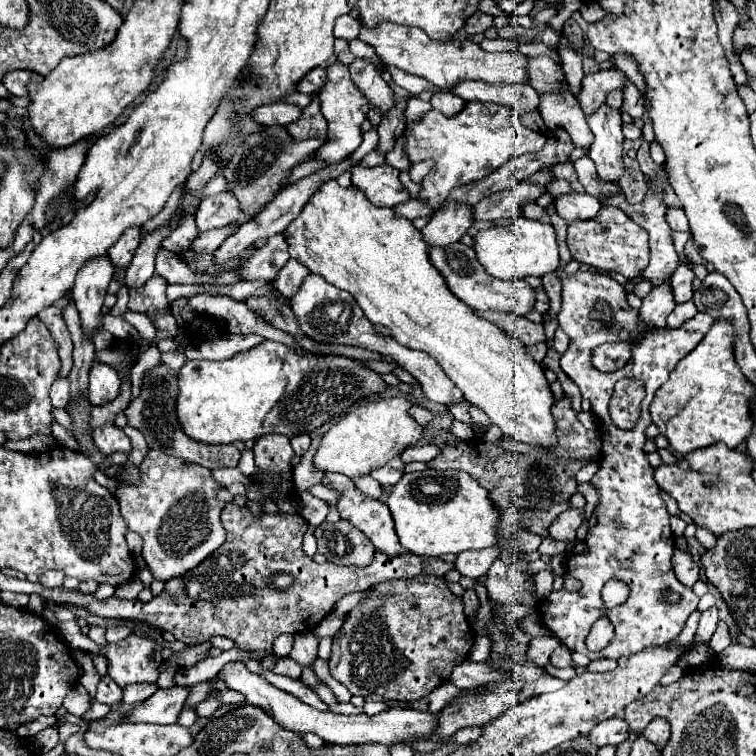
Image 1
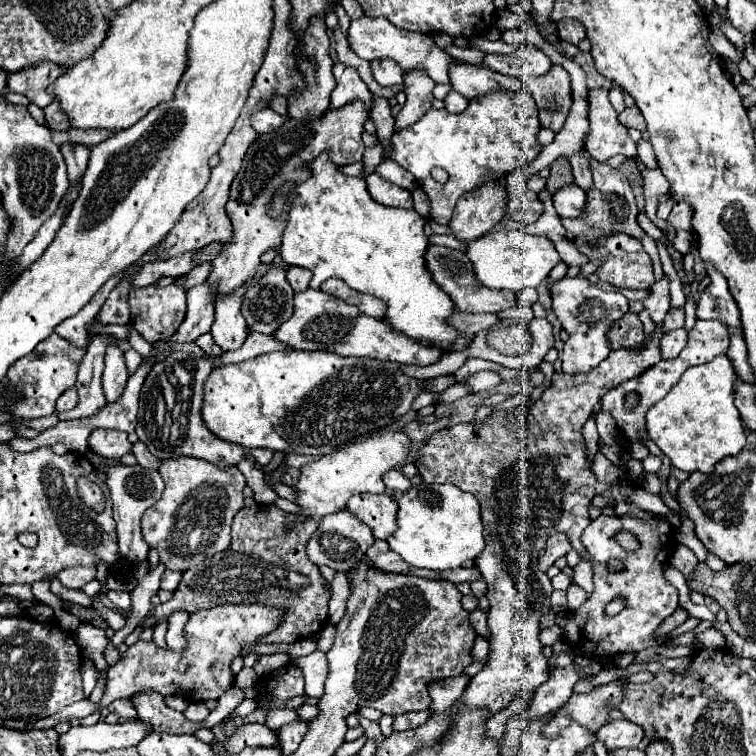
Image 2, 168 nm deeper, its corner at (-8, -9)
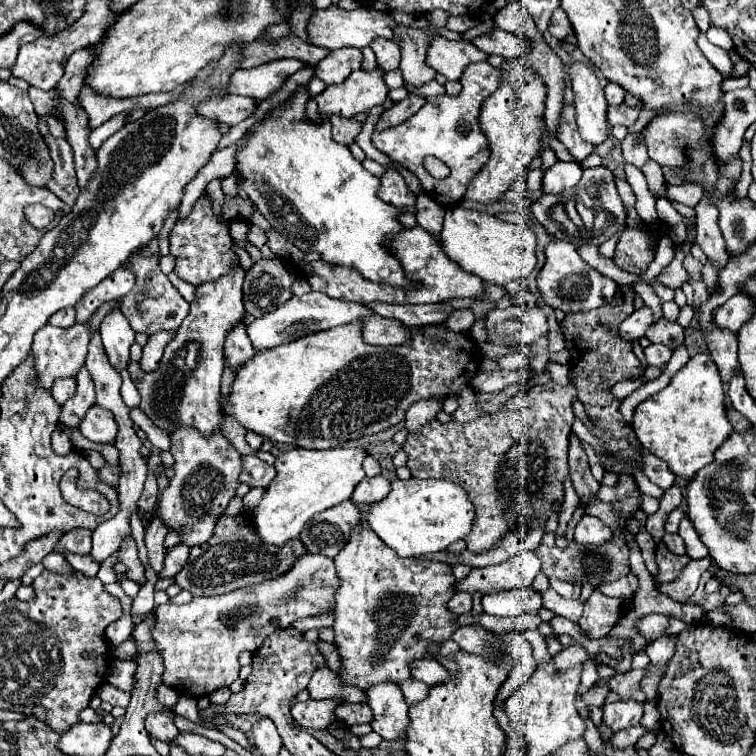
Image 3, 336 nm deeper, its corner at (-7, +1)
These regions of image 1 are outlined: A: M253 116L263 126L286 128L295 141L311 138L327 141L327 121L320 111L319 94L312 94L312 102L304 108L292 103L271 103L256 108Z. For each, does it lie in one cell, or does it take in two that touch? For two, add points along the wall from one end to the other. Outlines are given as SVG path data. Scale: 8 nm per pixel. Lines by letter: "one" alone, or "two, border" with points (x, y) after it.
A: two, border (303, 108), (299, 117), (284, 127)

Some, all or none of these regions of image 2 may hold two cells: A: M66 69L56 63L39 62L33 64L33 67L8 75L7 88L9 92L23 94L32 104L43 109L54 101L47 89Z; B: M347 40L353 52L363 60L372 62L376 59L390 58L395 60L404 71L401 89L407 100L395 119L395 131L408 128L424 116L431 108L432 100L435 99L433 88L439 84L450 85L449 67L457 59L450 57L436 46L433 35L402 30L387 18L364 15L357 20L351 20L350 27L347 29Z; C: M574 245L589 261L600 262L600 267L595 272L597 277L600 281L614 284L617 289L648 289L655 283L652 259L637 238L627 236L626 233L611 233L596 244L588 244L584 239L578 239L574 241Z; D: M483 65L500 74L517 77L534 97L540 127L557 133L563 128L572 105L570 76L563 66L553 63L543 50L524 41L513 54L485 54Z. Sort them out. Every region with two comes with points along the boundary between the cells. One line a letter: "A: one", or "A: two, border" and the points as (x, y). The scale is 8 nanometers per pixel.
A: one
B: two, border (404, 73), (408, 70), (421, 69), (437, 84)
C: one
D: two, border (553, 63), (543, 75), (529, 75), (519, 78)

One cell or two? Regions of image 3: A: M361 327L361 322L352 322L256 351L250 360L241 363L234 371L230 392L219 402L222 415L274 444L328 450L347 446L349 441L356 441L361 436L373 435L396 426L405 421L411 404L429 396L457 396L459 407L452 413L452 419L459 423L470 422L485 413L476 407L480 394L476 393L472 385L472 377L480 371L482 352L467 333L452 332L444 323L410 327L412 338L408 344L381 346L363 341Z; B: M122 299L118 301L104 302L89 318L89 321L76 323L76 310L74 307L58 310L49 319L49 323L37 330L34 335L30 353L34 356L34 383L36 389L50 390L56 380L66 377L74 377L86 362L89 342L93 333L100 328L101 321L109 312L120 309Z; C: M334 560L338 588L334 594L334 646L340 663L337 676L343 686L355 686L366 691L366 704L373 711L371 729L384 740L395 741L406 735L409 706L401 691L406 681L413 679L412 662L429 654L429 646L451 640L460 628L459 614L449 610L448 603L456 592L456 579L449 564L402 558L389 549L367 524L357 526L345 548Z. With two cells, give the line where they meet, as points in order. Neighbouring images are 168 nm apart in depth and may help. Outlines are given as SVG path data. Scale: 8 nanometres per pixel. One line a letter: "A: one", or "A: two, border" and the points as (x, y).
A: one
B: two, border (75, 322), (72, 326), (68, 327), (53, 326), (47, 323)
C: two, border (400, 687), (391, 682), (381, 682), (373, 685), (366, 691)

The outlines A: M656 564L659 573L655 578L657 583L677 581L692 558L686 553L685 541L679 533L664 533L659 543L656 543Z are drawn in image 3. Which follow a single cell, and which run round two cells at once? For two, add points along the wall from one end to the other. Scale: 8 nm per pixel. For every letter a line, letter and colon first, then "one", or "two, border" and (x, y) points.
A: two, border (662, 538), (668, 549), (677, 551), (680, 554), (686, 553)

